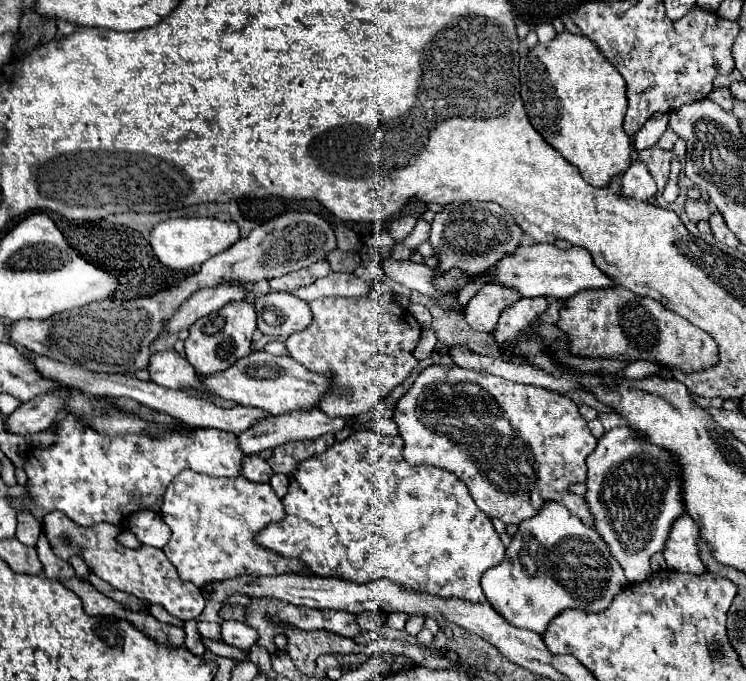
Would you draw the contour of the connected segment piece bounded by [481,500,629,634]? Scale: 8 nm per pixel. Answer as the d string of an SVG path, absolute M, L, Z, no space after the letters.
M549 500L531 520L519 524L513 542L499 566L481 578L483 592L491 606L517 628L543 634L547 624L567 608L603 612L627 586L623 568L595 528L585 526L563 504Z

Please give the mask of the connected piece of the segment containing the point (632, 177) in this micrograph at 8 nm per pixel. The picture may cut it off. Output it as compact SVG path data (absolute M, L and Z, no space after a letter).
M639 158L633 160L629 170L623 174L621 182L623 182L623 194L633 196L635 200L645 202L657 194L657 184L651 172L647 172L647 164L643 164L643 160Z

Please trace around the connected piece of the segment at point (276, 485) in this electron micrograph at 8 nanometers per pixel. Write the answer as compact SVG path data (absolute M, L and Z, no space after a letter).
M273 474L271 476L271 488L275 490L275 494L279 498L283 498L287 494L287 486L289 486L289 478L285 474Z

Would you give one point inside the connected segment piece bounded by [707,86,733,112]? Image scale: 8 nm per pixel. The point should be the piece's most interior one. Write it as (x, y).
(722, 96)

